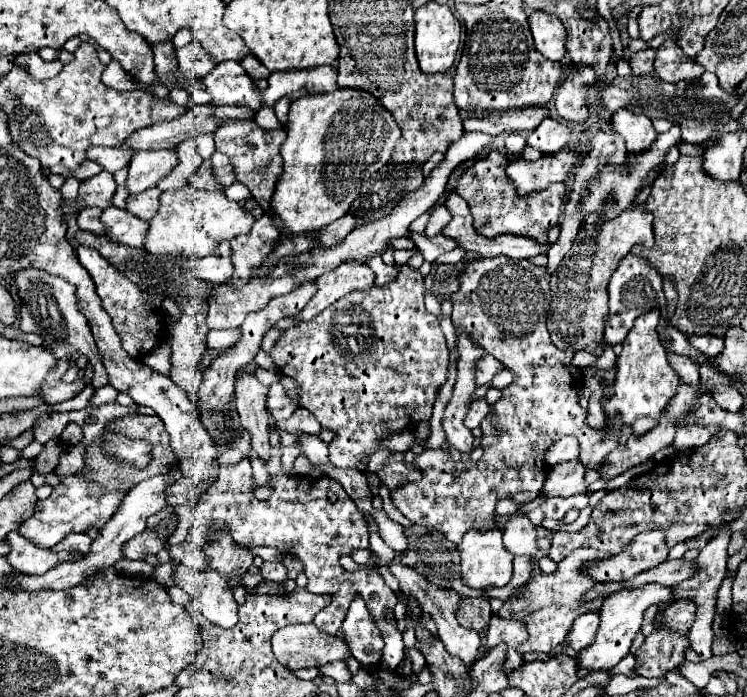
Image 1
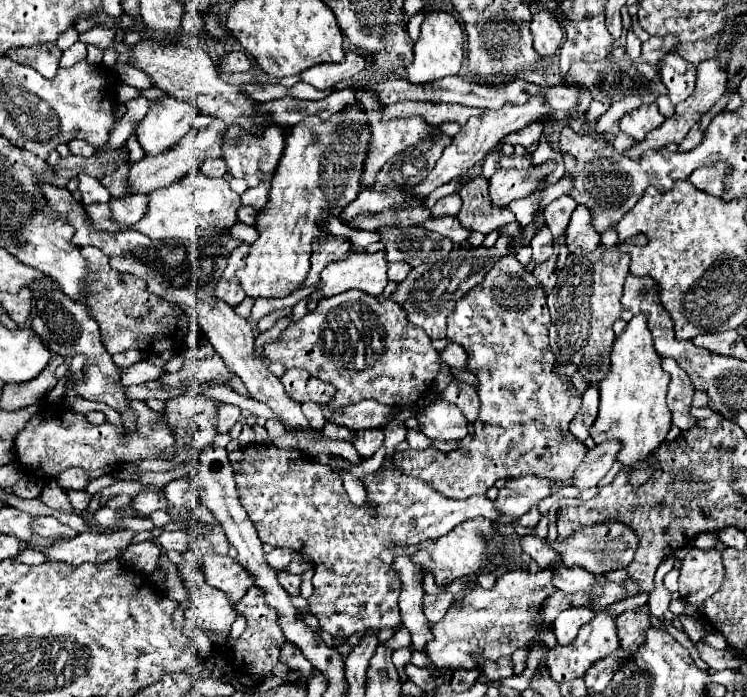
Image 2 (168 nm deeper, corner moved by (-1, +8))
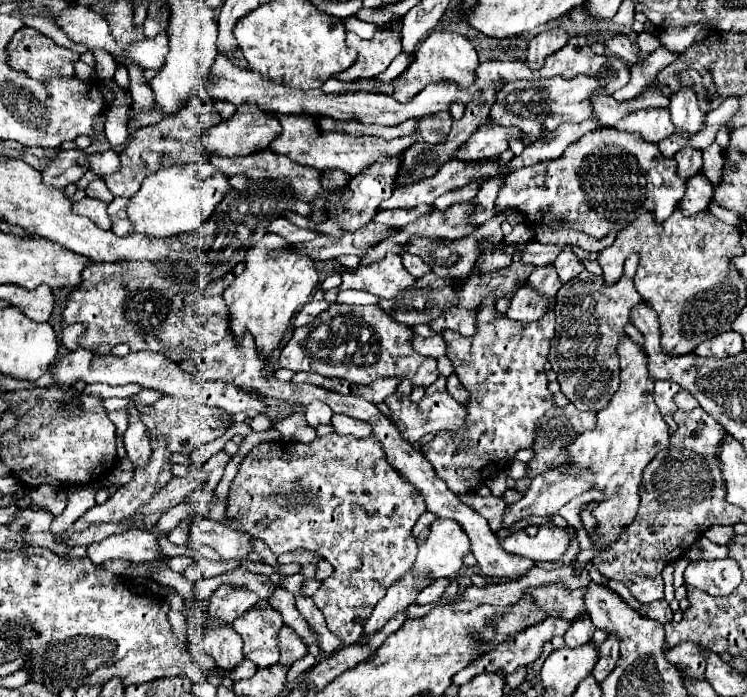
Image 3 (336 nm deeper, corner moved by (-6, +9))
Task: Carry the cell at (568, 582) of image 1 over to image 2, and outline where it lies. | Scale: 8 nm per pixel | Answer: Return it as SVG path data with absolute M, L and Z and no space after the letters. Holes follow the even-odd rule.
M526 569L506 571L498 577L494 589L486 591L478 585L468 587L466 593L452 603L448 613L438 623L428 623L432 639L426 643L424 653L444 675L450 669L476 669L478 659L486 657L496 661L498 657L510 657L516 649L522 649L528 641L538 639L548 629L540 619L540 603L554 591L552 569L528 573ZM538 625L540 629L536 629Z

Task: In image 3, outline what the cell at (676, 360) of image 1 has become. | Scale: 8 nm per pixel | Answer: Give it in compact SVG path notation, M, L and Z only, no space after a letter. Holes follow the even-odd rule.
M659 380L659 382L655 382L655 392L653 392L653 396L655 396L655 404L659 406L659 410L661 410L661 414L665 416L671 416L673 412L677 412L677 404L675 404L675 400L673 400L673 396L677 394L681 390L681 386L679 384L673 384L671 380L667 382L667 380Z

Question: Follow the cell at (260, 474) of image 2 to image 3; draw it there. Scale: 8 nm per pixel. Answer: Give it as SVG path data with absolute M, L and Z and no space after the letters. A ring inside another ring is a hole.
M333 432L319 436L309 444L293 440L261 442L241 460L239 472L229 488L229 514L243 524L247 534L261 538L275 556L305 548L321 554L333 566L333 574L321 580L313 600L325 614L327 628L337 634L345 646L359 640L363 634L363 620L371 616L387 588L401 580L413 566L417 544L411 530L425 512L423 496L415 492L413 484L409 484L389 460L385 460L385 452L375 436L359 440Z

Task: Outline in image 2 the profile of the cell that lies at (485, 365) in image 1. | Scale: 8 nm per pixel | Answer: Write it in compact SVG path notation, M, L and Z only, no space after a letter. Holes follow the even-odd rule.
M448 343L444 349L438 351L440 355L440 361L450 365L450 367L456 367L456 369L464 369L464 349L460 349L460 345L456 343Z

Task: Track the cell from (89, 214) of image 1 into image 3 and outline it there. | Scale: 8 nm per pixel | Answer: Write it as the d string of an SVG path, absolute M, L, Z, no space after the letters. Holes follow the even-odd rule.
M101 178L89 182L89 186L85 188L85 192L87 192L89 198L99 198L99 200L103 200L107 204L113 200L113 194L107 190L107 186L105 186L105 182Z

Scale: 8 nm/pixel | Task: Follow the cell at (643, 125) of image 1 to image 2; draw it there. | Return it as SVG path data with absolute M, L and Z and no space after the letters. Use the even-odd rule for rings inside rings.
M648 105L648 107L640 107L628 115L624 115L620 119L620 131L624 131L626 135L634 137L636 141L642 141L646 137L646 133L650 133L652 129L658 129L664 123L664 115L658 111L658 105Z

